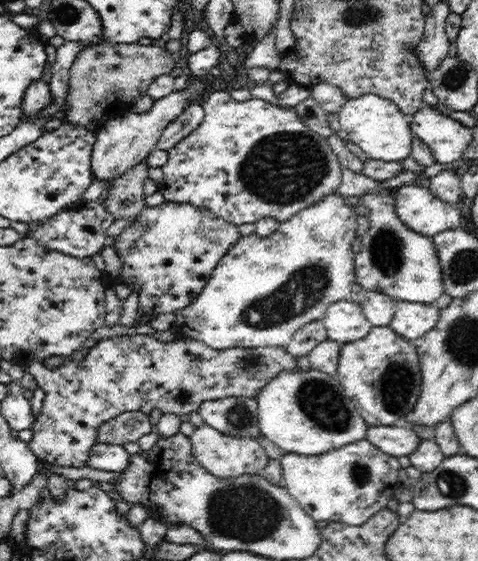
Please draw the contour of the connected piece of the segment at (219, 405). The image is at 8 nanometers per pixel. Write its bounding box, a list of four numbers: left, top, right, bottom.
[198,397,262,440]

